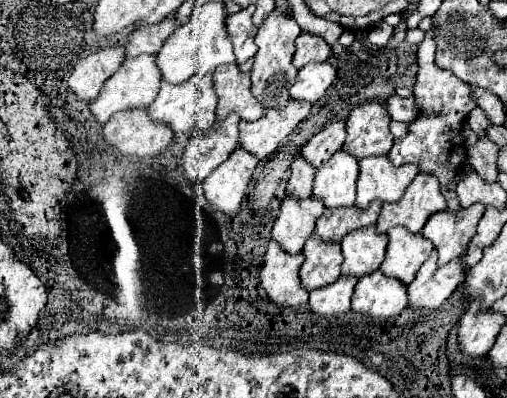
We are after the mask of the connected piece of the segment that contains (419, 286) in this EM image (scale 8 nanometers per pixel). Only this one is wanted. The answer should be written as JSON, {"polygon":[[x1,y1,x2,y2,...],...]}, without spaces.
{"polygon":[[433,251,421,265,415,281,409,285,409,305,415,309,439,309,439,305,465,279,465,269,461,257,439,267,437,251]]}

